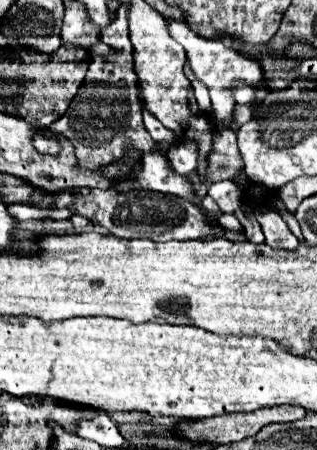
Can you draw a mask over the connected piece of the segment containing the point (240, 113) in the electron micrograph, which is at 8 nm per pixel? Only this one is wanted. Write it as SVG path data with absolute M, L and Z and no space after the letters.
M251 104L247 106L235 106L235 118L233 118L233 124L235 128L239 128L241 124L249 122L253 118L253 110L251 110Z

